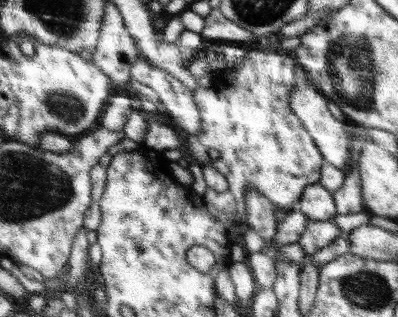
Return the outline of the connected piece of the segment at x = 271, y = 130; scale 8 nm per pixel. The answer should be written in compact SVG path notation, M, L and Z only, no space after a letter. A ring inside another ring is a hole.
M248 46L248 53L242 59L240 67L237 67L237 81L227 86L215 85L204 89L201 86L193 92L193 100L200 113L201 132L199 135L188 135L186 137L186 149L184 156L191 163L198 163L200 167L204 164L213 165L214 169L222 173L229 184L229 191L235 197L237 203L237 219L232 226L232 241L242 234L248 227L246 194L248 189L254 189L258 193L270 198L274 205L280 209L292 209L299 201L309 186L319 183L323 154L316 147L314 137L303 126L303 123L292 113L288 100L291 99L296 85L295 77L298 75L298 67L292 57L292 53L276 51L264 53L256 51ZM210 149L218 151L219 157L212 159Z

